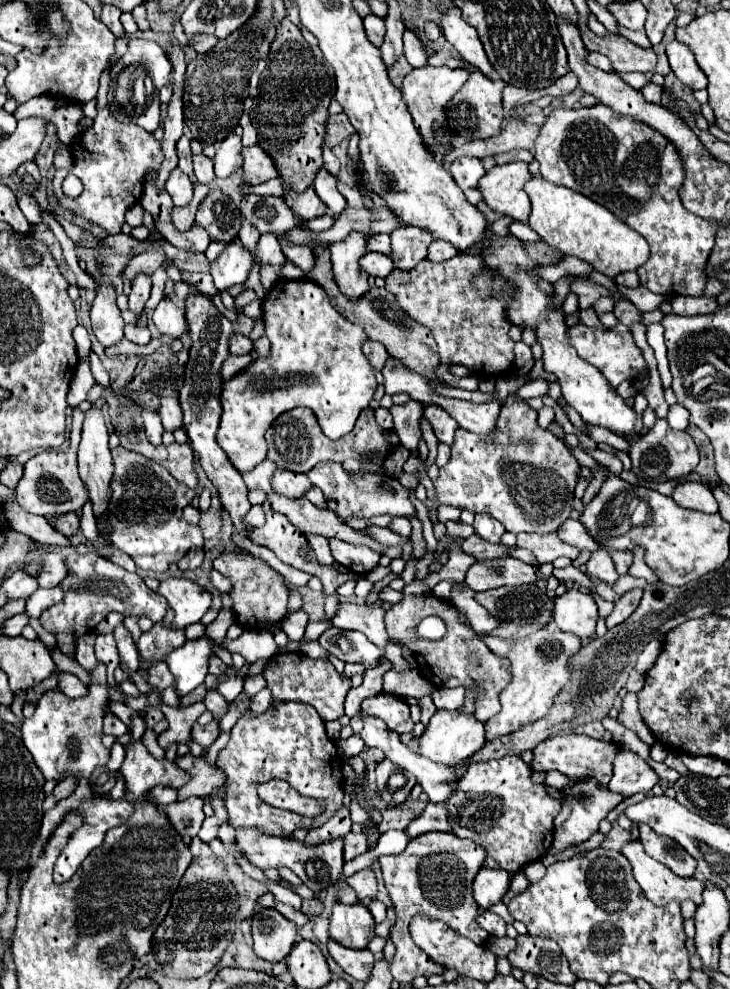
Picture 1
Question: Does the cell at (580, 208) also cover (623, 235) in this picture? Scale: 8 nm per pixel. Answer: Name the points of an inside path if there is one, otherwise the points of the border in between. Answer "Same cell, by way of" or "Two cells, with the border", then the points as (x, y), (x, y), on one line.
Same cell, by way of (603, 220)

